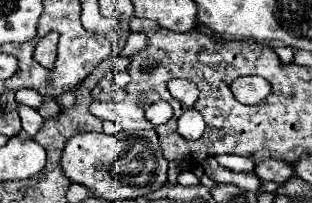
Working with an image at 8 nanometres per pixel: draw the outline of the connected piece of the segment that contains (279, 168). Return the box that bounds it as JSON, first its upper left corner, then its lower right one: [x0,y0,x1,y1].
[256,161,296,185]

